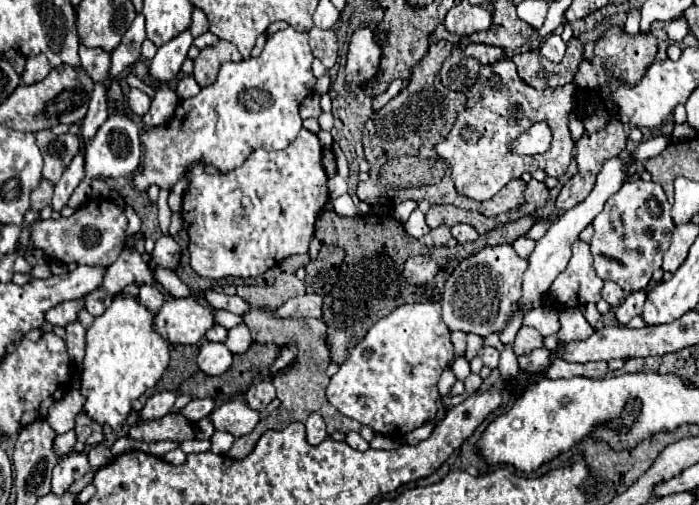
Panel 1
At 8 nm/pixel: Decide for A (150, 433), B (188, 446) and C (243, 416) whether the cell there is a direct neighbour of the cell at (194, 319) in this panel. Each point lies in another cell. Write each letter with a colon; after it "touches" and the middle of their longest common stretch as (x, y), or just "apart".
A: apart
B: apart
C: apart

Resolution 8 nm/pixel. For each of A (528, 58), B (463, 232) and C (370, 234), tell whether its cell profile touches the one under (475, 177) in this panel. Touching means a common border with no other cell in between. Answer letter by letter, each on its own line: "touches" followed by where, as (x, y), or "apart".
A: touches (531, 85)
B: apart
C: apart

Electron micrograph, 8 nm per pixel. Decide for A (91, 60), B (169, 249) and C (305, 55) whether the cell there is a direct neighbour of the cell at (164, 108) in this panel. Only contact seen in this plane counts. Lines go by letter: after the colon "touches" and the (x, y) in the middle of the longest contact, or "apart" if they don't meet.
A: apart
B: apart
C: touches (170, 118)

